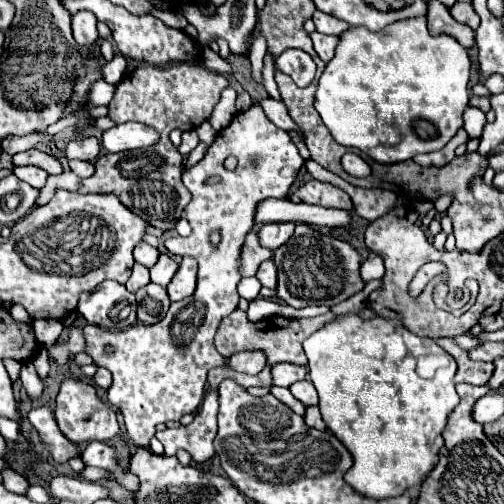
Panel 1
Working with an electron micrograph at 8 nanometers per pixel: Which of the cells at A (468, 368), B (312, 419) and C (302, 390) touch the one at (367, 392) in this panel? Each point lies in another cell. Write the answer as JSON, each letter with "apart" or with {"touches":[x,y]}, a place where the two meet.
{"A":{"touches":[451,356]},"B":{"touches":[322,417]},"C":{"touches":[315,389]}}

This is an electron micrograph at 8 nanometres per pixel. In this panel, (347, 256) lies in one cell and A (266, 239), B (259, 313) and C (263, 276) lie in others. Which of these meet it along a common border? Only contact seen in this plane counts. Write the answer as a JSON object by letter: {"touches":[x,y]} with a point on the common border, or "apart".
{"A":{"touches":[287,239]},"B":{"touches":[308,305]},"C":{"touches":[276,272]}}

